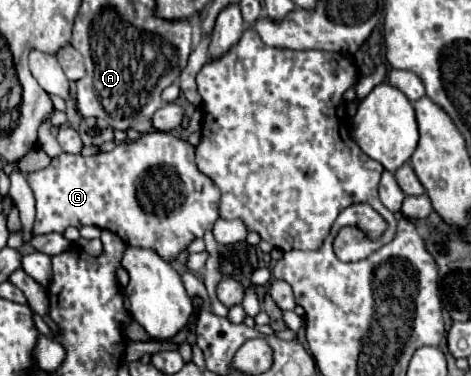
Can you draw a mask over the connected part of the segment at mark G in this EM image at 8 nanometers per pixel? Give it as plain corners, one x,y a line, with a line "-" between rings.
151,131
151,133
143,133
137,141
123,141
123,143
117,143
113,151
109,153
95,153
91,157
85,157
85,155
71,155
71,153
61,153
59,157
55,157
49,167
41,169
41,171
35,171
35,173
29,173
27,175
27,181
29,181
29,187
33,189
35,193
35,201
37,201
37,217
35,217
35,227
33,227
33,235
45,235
45,233
53,233
53,231
59,231
63,233
69,225
73,227
83,227
83,225
95,225
99,229
107,229
115,235
119,235
127,245
133,245
133,247
149,247
149,249
155,249
165,261
175,261
179,251
183,251
193,239
197,237
203,237
205,231
213,229
213,223
219,219
219,189
215,187
215,183
203,175
197,165
195,165
195,149
191,143
187,141
179,141
177,135
173,133
165,133
165,131

